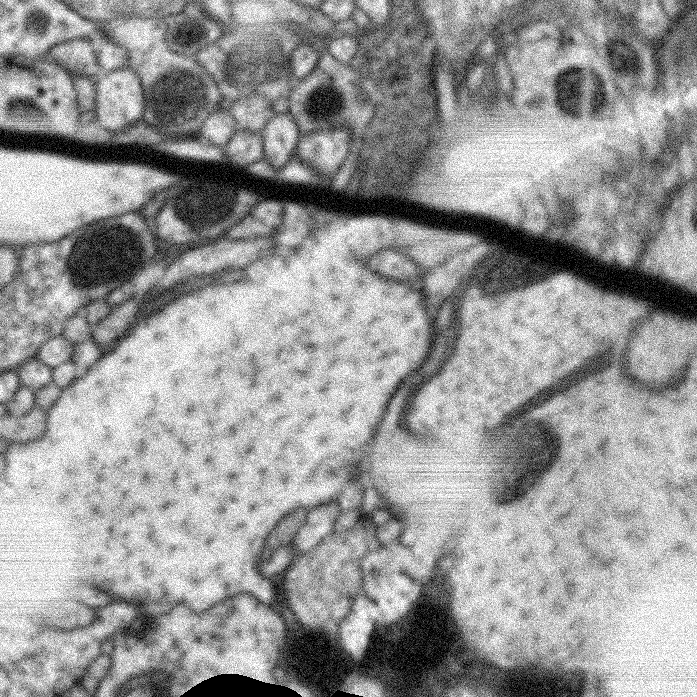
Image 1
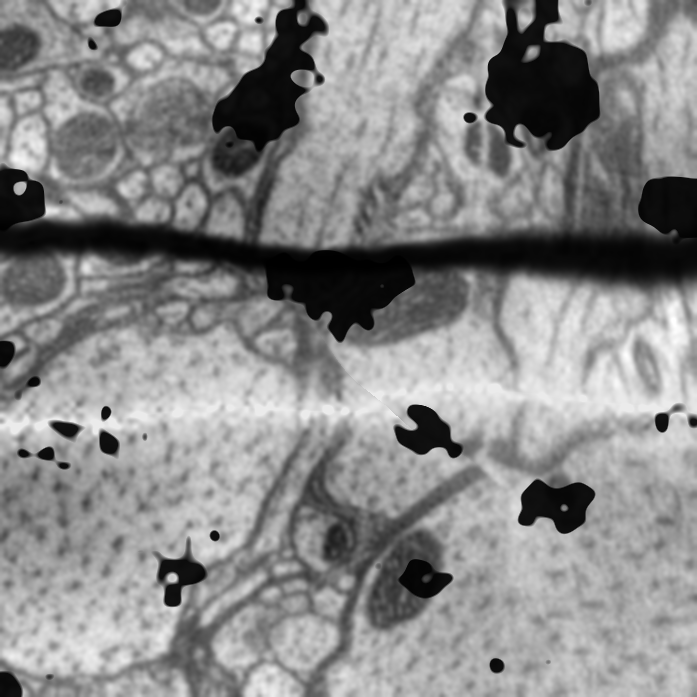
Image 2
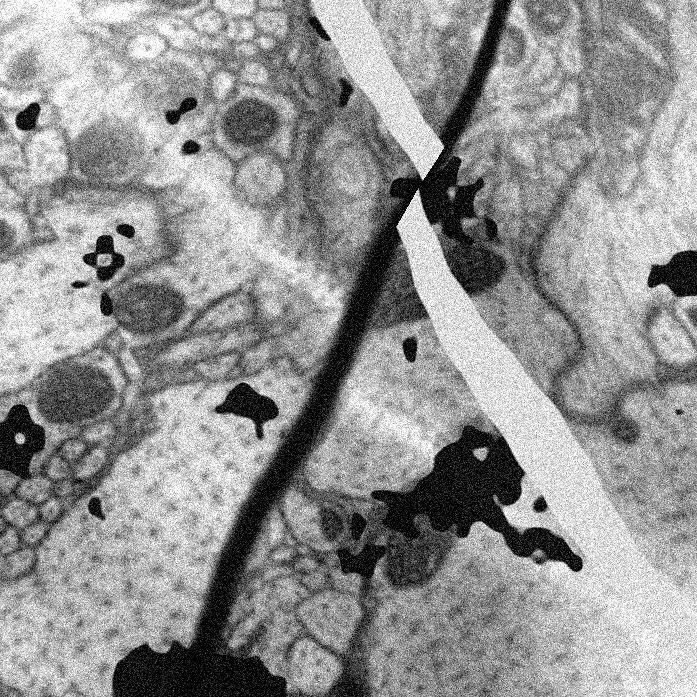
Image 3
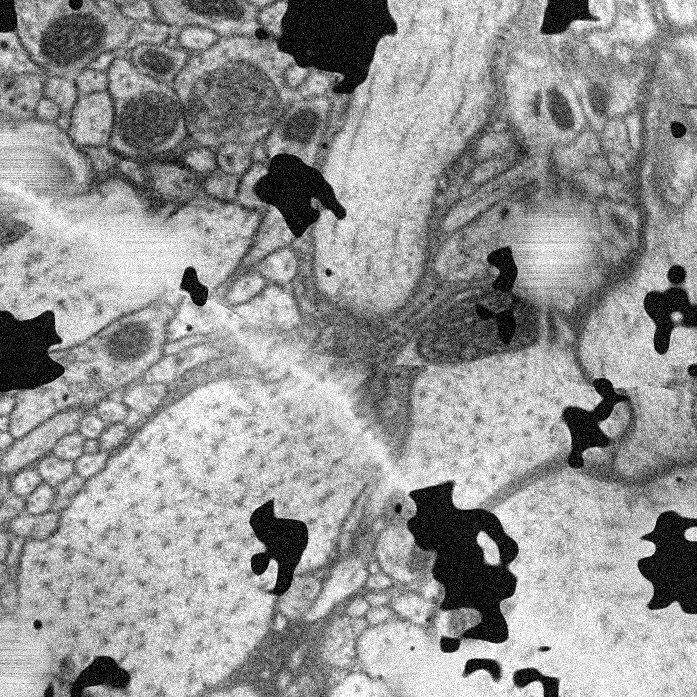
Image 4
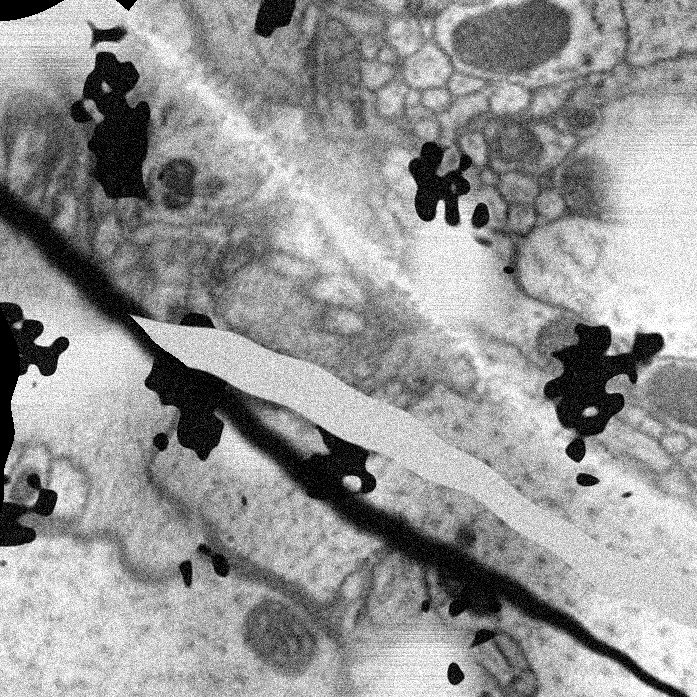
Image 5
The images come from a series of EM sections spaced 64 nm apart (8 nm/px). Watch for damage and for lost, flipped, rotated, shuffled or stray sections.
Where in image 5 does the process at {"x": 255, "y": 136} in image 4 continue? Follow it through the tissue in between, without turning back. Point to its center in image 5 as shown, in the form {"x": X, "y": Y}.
{"x": 536, "y": 147}

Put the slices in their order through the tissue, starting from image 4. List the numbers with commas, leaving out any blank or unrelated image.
4, 2, 3, 1, 5

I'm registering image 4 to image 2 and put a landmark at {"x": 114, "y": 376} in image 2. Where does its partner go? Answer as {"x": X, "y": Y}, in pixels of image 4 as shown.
{"x": 212, "y": 426}

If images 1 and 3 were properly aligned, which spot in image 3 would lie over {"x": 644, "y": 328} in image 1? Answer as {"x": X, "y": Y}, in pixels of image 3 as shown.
{"x": 560, "y": 371}

